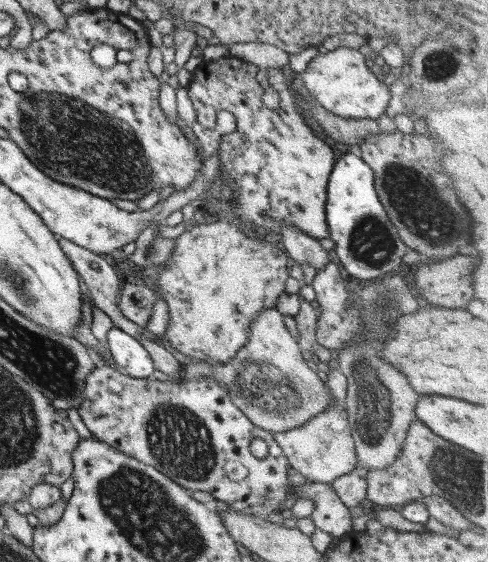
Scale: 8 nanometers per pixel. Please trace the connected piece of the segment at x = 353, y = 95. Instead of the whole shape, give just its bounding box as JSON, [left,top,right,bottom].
[300,47,390,119]

